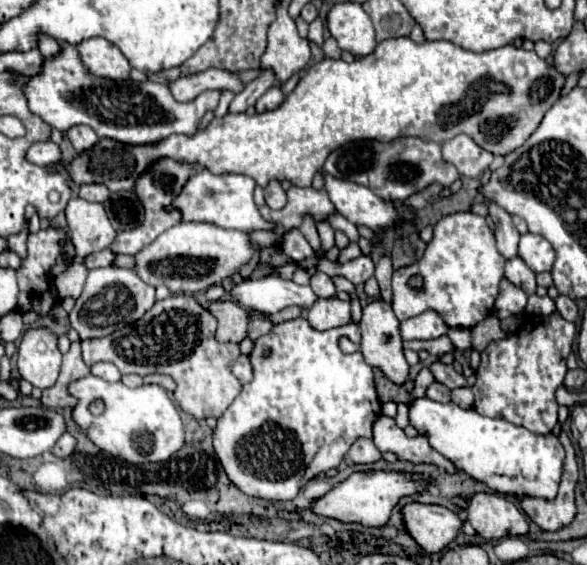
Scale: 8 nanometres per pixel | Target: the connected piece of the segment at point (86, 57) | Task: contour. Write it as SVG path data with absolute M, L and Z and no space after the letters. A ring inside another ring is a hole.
M90 38L78 44L78 52L82 50L82 62L90 74L110 80L128 80L130 78L130 62L124 54L104 38Z

